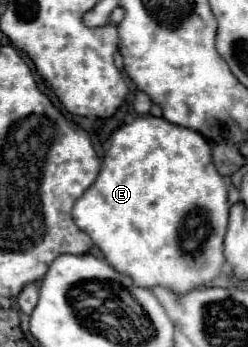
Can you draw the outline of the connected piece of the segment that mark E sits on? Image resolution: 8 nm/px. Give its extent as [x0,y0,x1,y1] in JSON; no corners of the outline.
[73,115,229,295]

